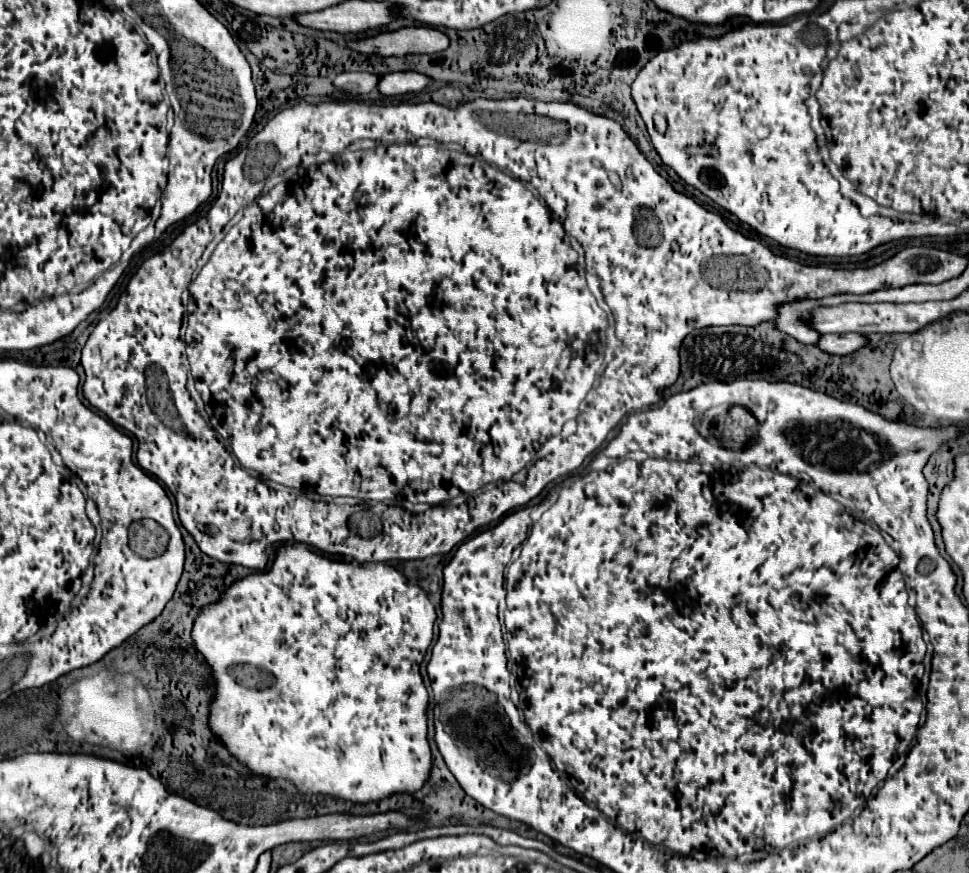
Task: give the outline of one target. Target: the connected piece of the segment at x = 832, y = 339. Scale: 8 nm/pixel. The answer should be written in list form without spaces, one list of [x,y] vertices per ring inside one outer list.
[[[852,333],[852,335],[820,335],[820,343],[816,347],[832,355],[850,355],[864,345],[866,337]]]

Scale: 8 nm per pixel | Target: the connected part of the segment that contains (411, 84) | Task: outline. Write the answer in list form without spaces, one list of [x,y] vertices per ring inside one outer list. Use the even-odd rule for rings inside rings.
[[[388,73],[384,77],[380,77],[378,83],[378,93],[380,95],[404,95],[410,91],[420,91],[430,83],[428,77],[420,75],[420,73]]]

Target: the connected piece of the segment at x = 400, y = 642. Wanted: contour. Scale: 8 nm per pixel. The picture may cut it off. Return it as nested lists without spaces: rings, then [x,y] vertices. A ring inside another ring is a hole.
[[[280,545],[274,553],[270,569],[262,573],[252,573],[244,579],[234,581],[216,603],[204,605],[192,625],[194,647],[202,653],[204,661],[212,667],[214,697],[208,711],[208,727],[228,753],[248,769],[250,775],[266,779],[286,779],[302,791],[304,795],[328,795],[332,799],[344,799],[350,803],[372,803],[392,797],[396,793],[416,793],[430,777],[432,751],[428,745],[428,691],[420,677],[420,663],[426,649],[432,643],[432,625],[436,621],[434,605],[430,603],[426,591],[418,585],[408,583],[408,579],[388,563],[356,563],[356,561],[334,561],[310,551],[304,545]],[[334,675],[334,713],[320,711],[320,683]]]

